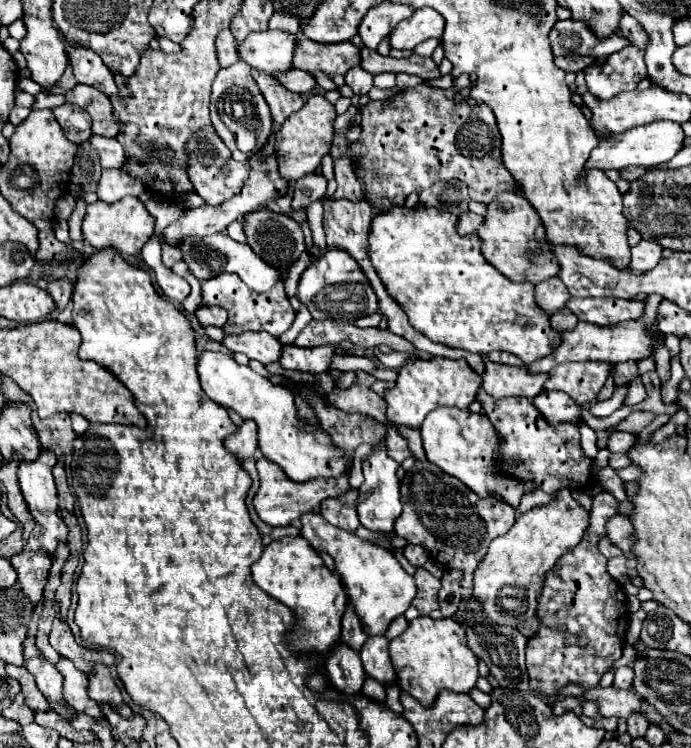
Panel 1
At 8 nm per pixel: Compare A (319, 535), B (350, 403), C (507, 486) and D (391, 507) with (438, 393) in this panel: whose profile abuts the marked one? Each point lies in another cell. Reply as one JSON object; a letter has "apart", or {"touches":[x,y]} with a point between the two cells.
{"A":"apart","B":{"touches":[386,410]},"C":{"touches":[442,406]},"D":"apart"}

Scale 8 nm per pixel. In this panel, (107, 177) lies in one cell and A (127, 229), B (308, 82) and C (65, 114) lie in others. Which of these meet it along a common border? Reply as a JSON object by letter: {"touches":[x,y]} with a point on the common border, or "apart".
{"A":{"touches":[119,199]},"B":"apart","C":"apart"}

